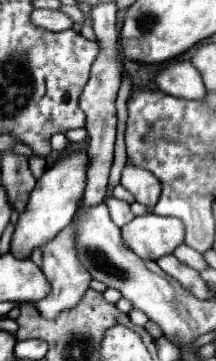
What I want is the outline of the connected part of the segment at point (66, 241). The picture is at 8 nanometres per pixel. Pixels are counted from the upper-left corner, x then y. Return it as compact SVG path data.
M80 212L76 214L76 218L74 218L72 224L68 224L62 232L58 232L58 236L54 240L50 240L50 242L44 244L44 250L42 250L42 258L44 258L42 270L46 272L46 278L48 278L52 290L50 290L50 294L46 298L34 302L34 306L40 310L40 314L44 318L54 318L62 310L76 306L80 302L80 298L84 296L84 292L88 290L90 282L92 282L90 272L86 272L84 264L76 256L76 240L74 240L76 234L74 232L76 232L76 220L78 218L80 218Z

